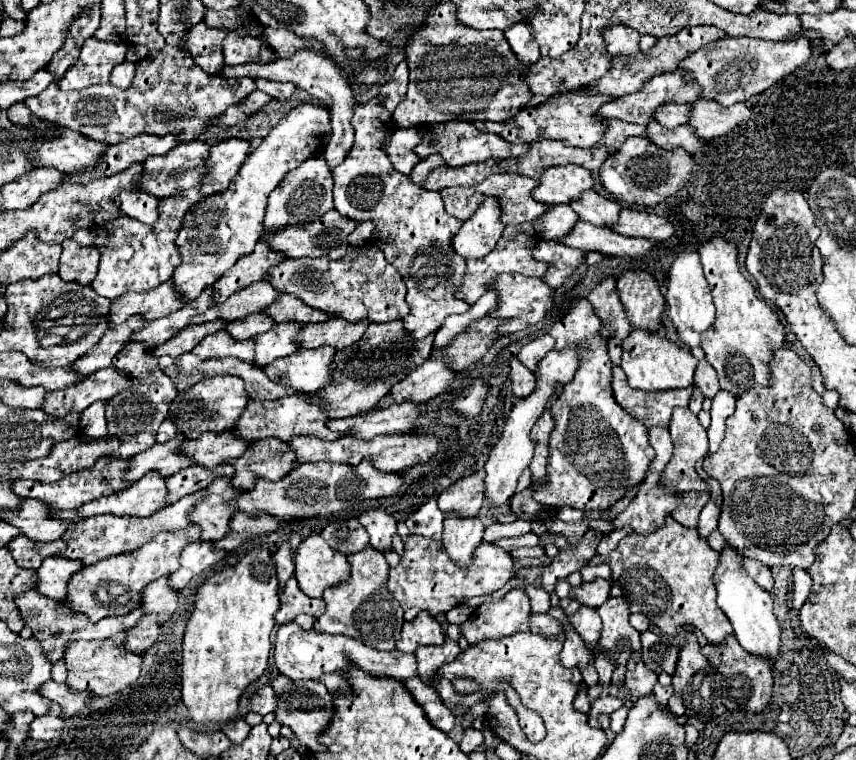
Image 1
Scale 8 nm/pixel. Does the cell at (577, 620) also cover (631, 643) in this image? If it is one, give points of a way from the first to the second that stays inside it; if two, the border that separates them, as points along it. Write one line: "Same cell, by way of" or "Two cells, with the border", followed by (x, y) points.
Two cells, with the border (592, 651), (592, 648), (596, 645), (598, 638), (601, 636), (601, 618), (598, 616), (597, 609)

